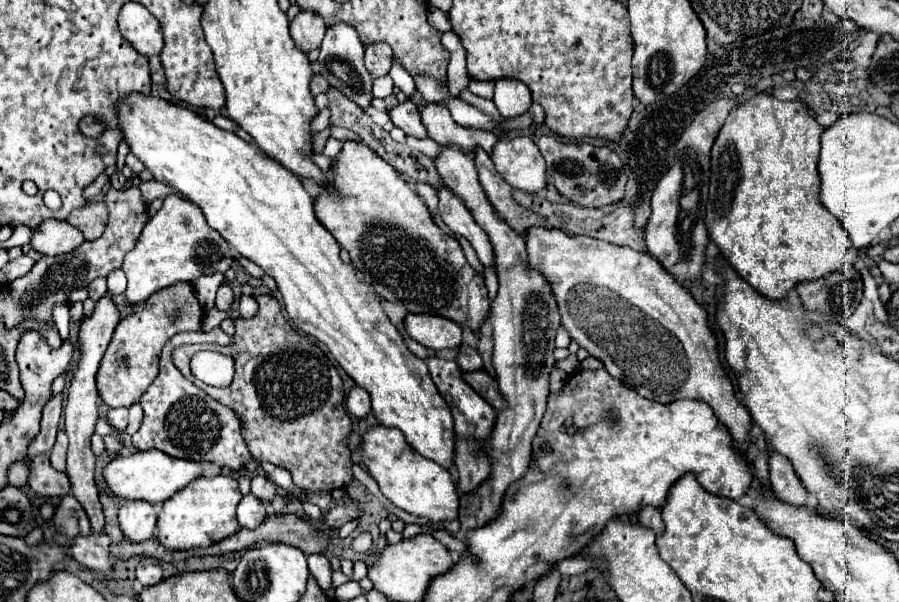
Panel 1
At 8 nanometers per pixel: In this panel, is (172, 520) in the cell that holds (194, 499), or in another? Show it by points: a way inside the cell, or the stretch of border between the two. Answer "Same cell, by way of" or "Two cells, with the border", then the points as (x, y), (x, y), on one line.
Same cell, by way of (180, 510)

